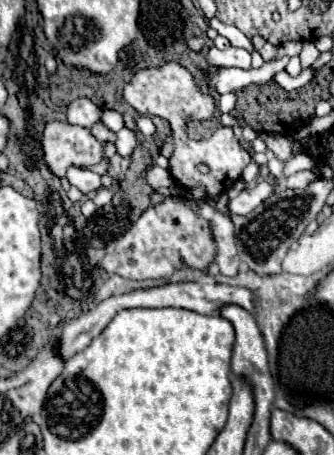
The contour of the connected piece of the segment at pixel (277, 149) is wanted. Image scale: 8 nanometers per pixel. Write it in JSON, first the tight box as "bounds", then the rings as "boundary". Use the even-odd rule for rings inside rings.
{"bounds":[262,133,292,161],"boundary":[[[262,133],[262,137],[264,137],[268,149],[272,149],[272,153],[274,153],[278,159],[288,161],[288,159],[292,157],[292,139],[288,139],[288,137],[284,137],[284,135],[278,135],[278,133],[270,133],[270,135]]]}

